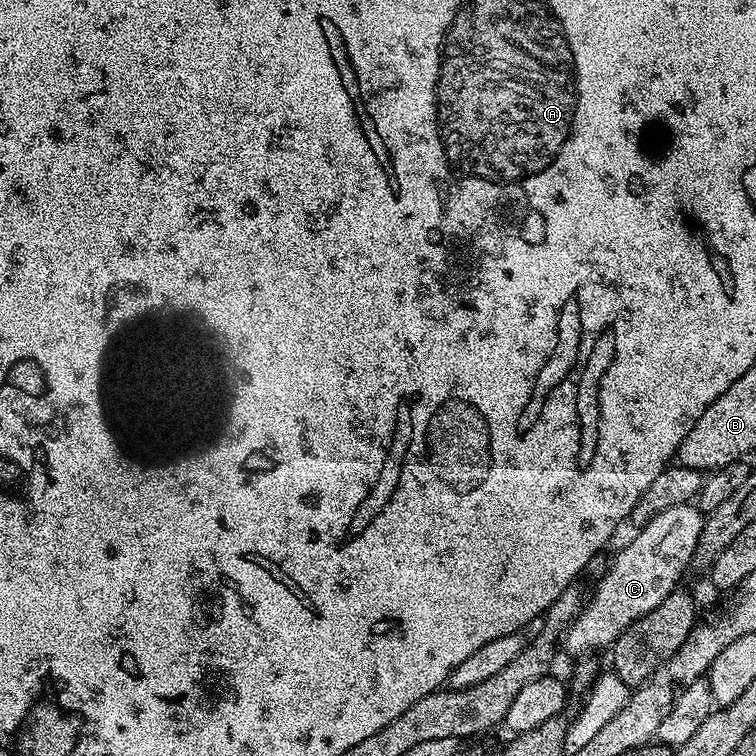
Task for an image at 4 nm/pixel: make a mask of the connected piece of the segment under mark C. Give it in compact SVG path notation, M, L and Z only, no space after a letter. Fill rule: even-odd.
M695 503L670 506L649 524L635 533L636 537L617 554L596 589L587 597L575 622L562 637L562 648L575 658L596 654L599 648L611 649L612 644L638 618L650 614L658 602L677 591L684 571L689 571L694 550L702 534L705 513Z

